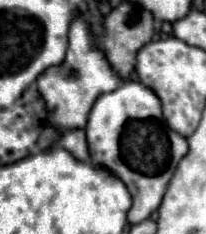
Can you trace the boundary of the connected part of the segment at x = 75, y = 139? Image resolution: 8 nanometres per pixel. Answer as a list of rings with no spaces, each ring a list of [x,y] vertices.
[[[81,129],[65,131],[65,135],[63,135],[63,139],[59,143],[61,143],[61,147],[65,151],[71,151],[71,155],[75,155],[75,159],[89,159],[85,131],[81,131]]]

